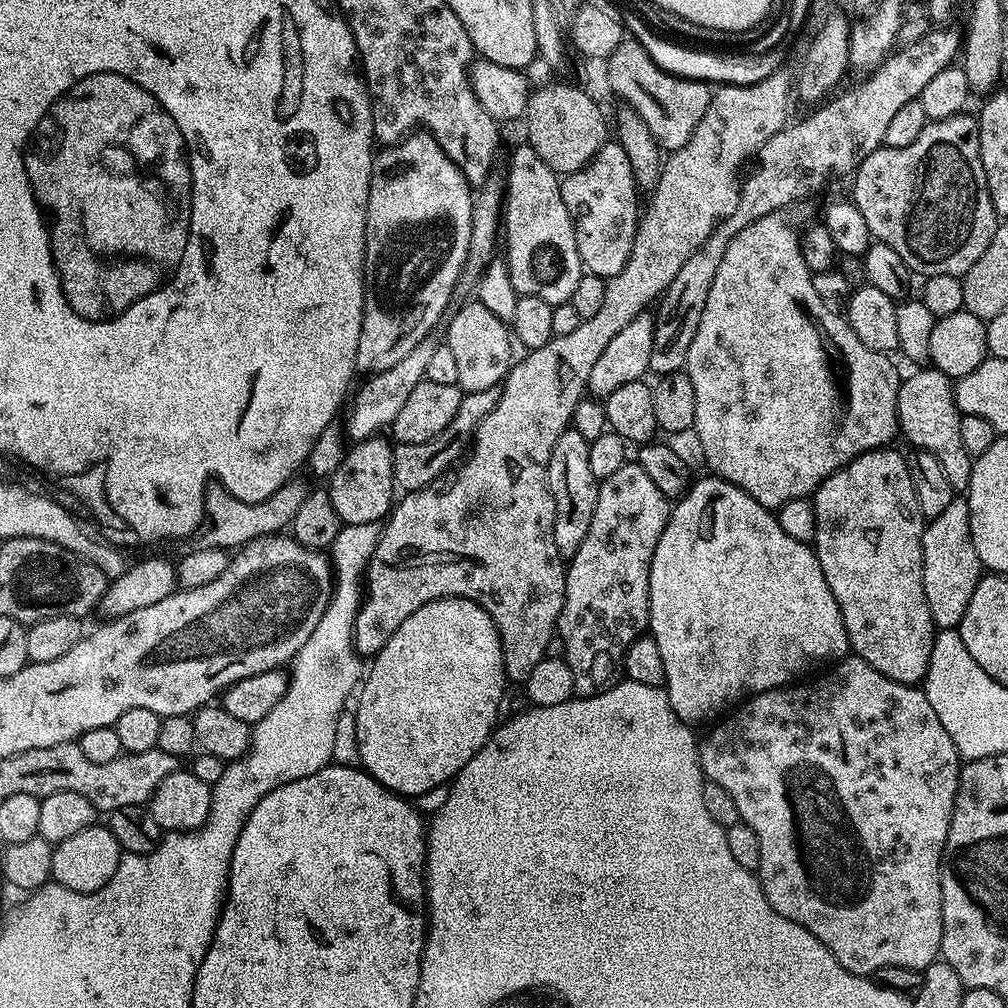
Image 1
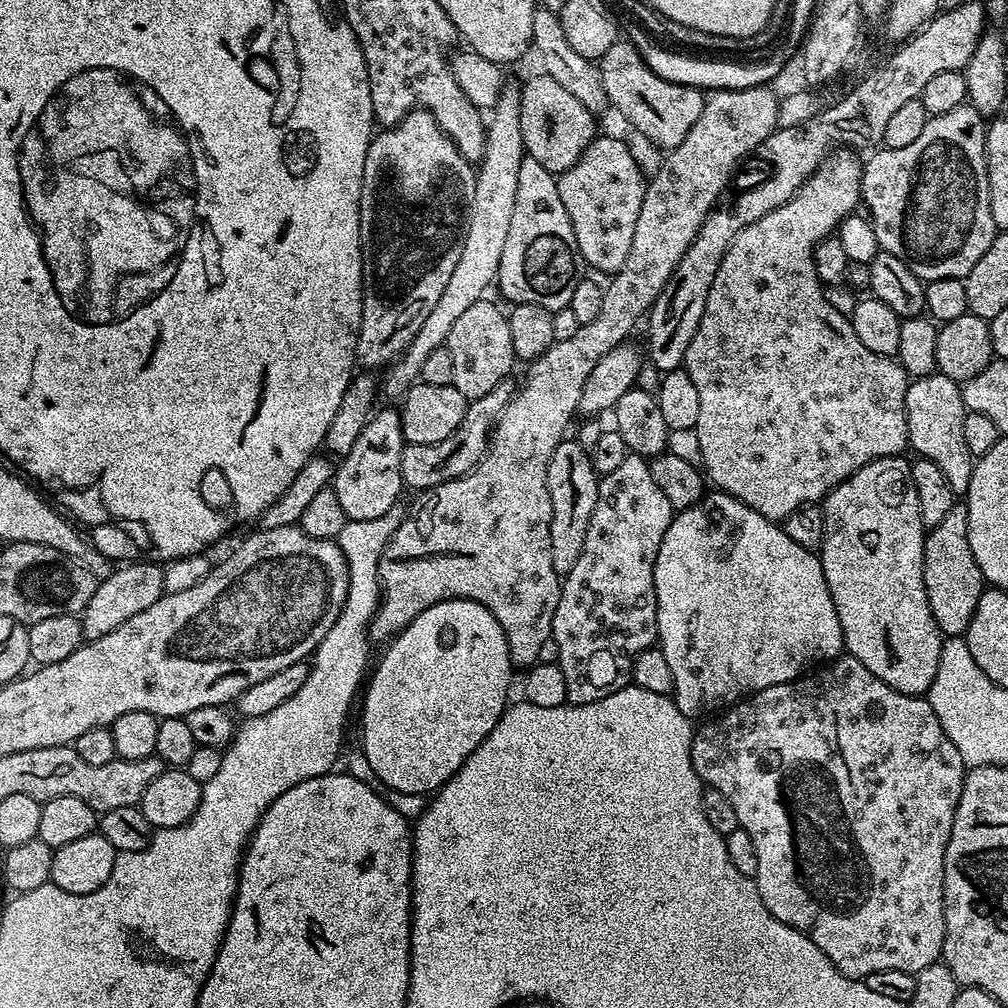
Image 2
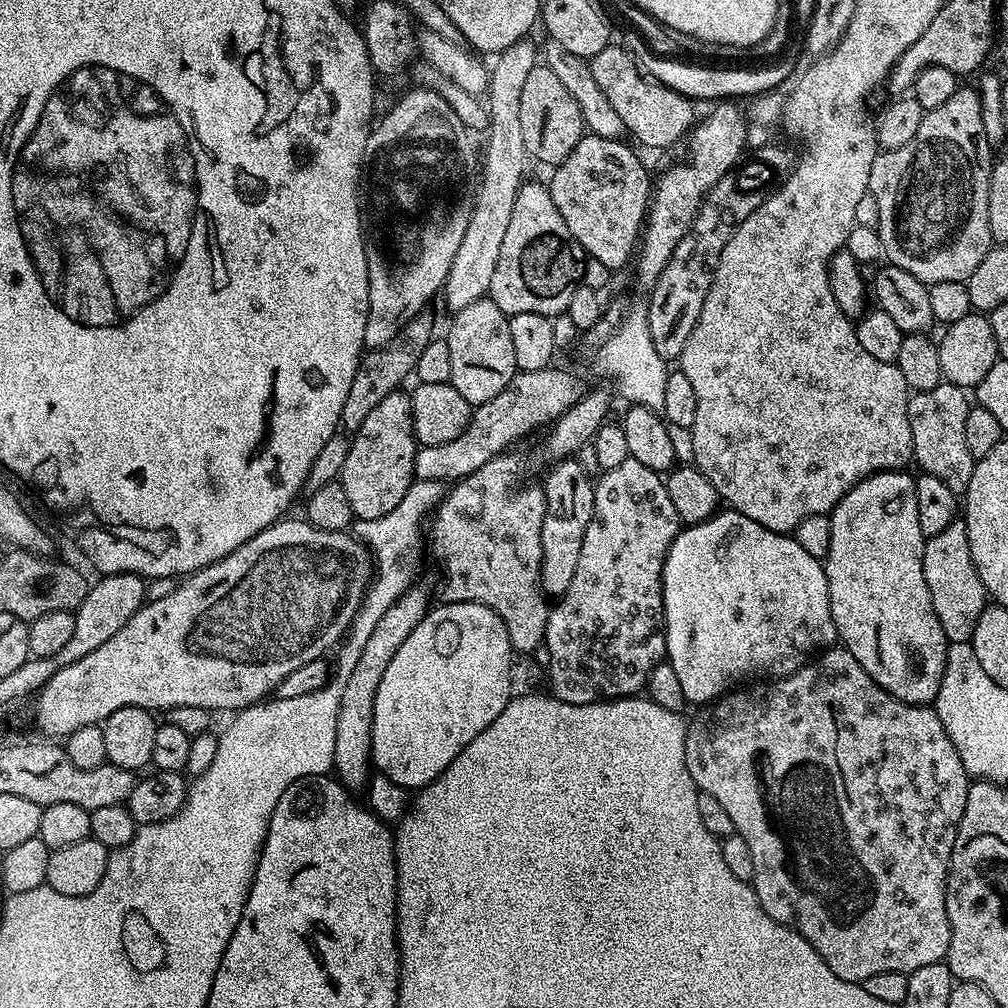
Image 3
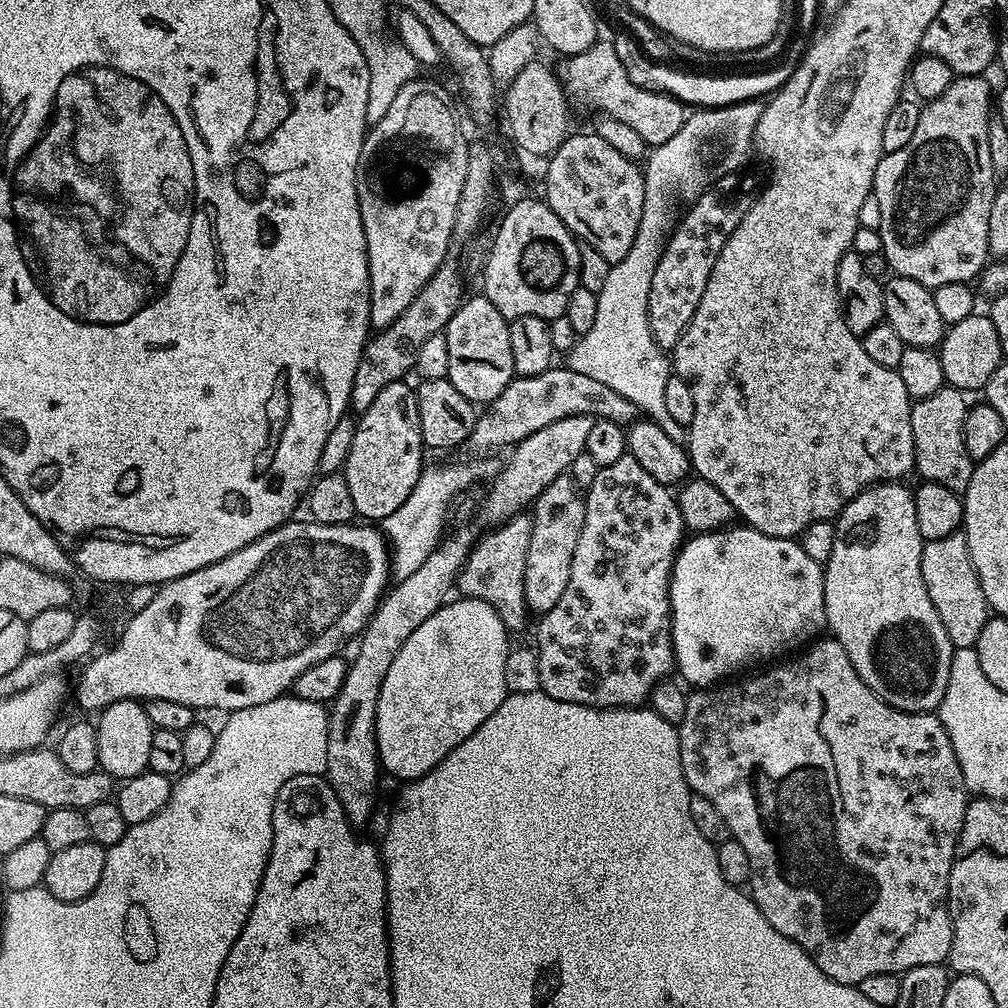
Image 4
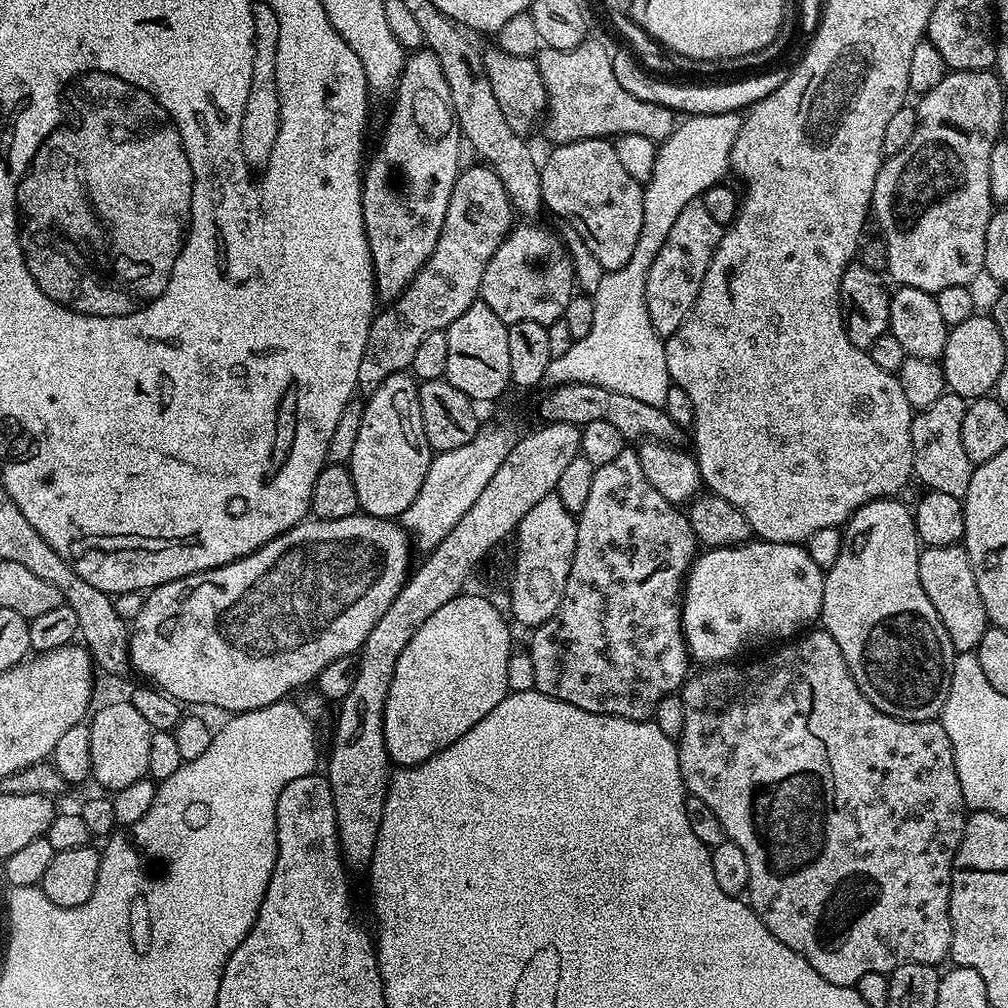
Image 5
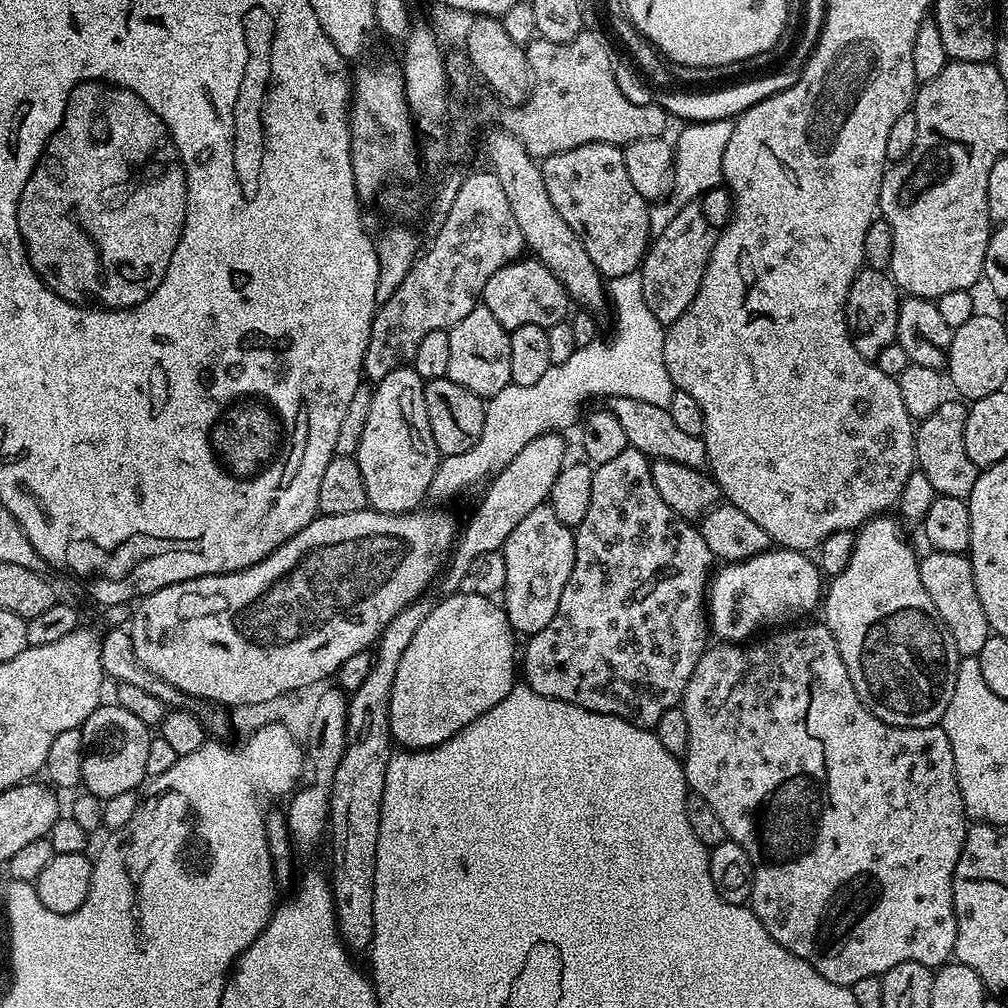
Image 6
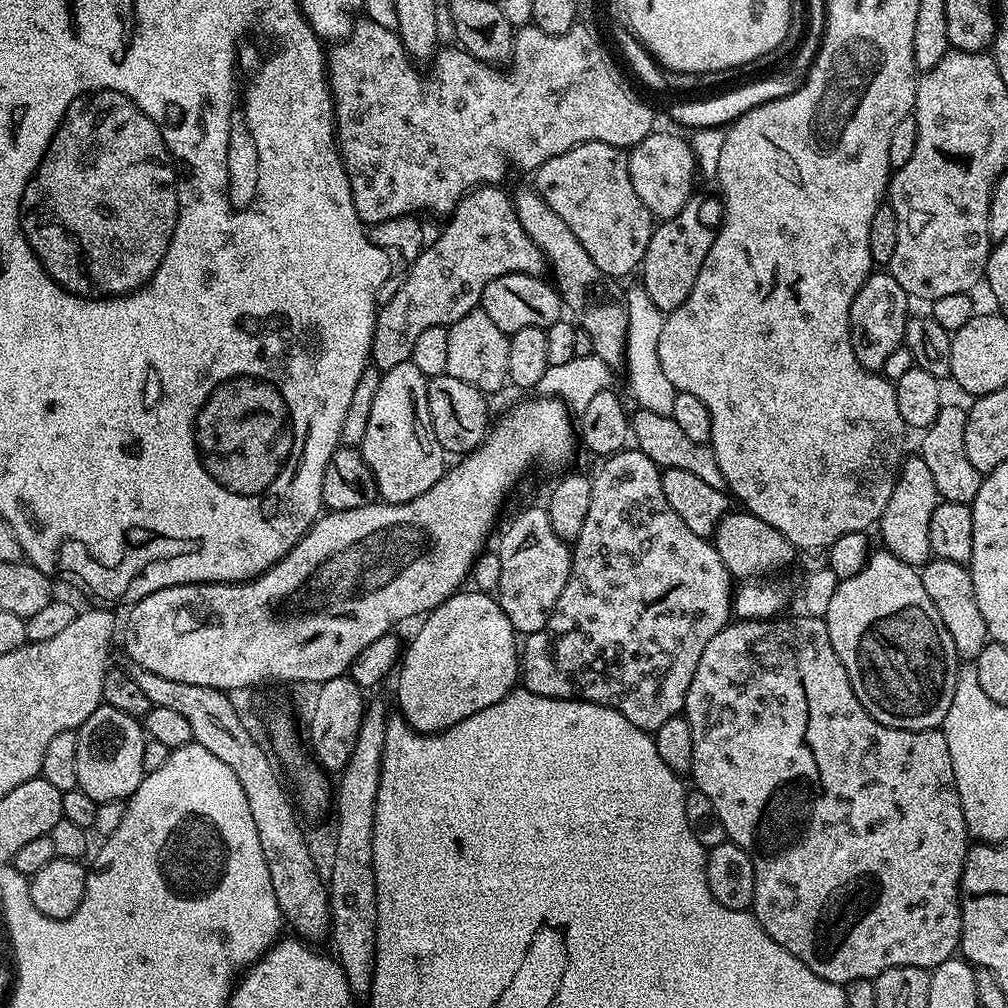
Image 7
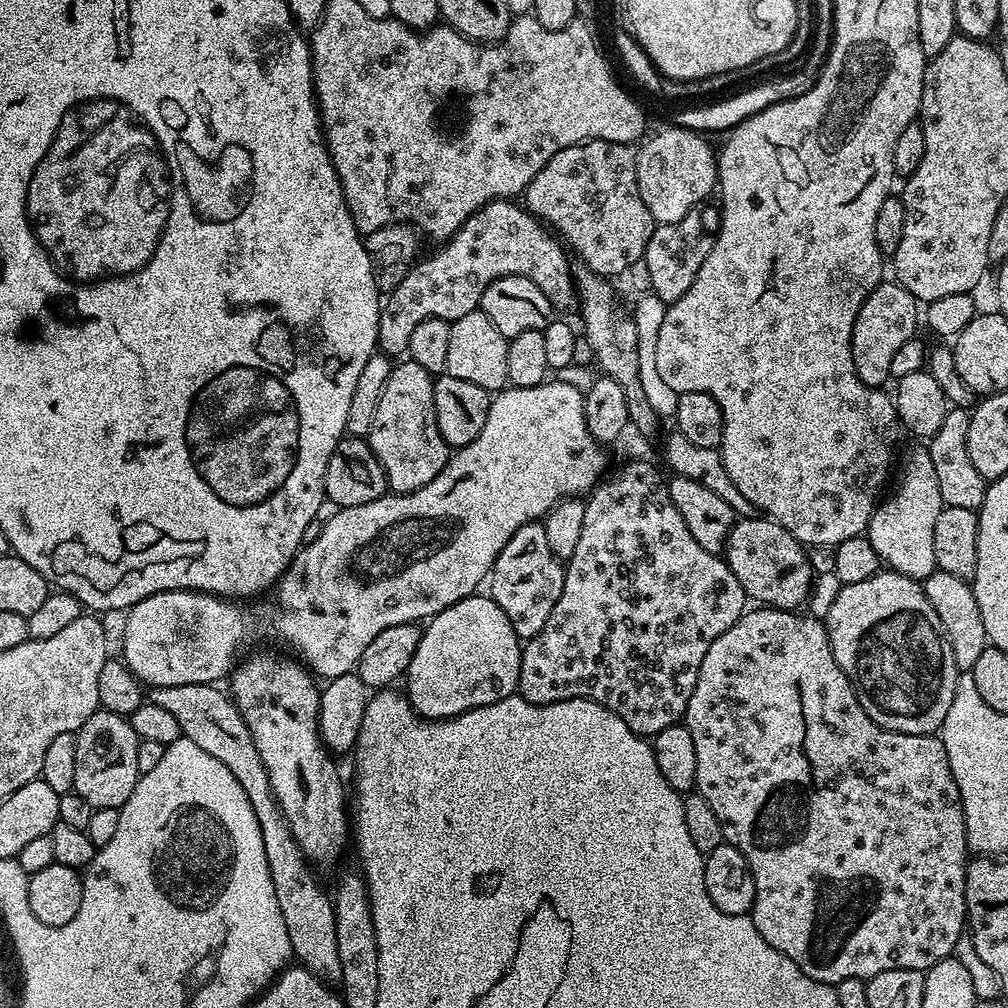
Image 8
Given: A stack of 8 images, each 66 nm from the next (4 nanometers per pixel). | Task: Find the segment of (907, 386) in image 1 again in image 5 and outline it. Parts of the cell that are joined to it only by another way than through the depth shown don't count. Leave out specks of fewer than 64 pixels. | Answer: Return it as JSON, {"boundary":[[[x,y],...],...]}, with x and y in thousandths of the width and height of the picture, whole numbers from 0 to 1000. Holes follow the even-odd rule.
{"boundary":[[[938,388],[931,399],[912,406],[906,412],[903,423],[905,439],[905,467],[908,475],[914,476],[920,487],[931,490],[946,490],[955,496],[958,486],[962,486],[965,458],[954,443],[954,415],[958,415],[960,401],[954,394]]]}

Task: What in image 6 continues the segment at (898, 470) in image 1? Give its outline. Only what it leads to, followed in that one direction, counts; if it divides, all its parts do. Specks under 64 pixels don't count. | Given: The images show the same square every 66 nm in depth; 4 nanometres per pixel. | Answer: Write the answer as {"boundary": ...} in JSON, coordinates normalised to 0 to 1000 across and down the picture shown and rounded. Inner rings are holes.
{"boundary":[[[874,510],[853,521],[848,529],[849,545],[845,548],[843,558],[835,565],[835,569],[824,572],[822,581],[815,591],[815,607],[817,603],[816,618],[821,620],[825,627],[827,637],[831,641],[831,649],[835,649],[835,657],[839,657],[839,665],[843,669],[843,677],[847,677],[847,685],[851,692],[860,702],[866,706],[875,716],[883,720],[895,720],[896,722],[923,722],[932,719],[936,715],[938,704],[942,700],[942,692],[946,689],[946,677],[948,666],[952,660],[953,651],[948,648],[946,633],[942,633],[942,625],[935,617],[931,605],[927,605],[927,597],[923,597],[923,589],[919,589],[919,581],[915,581],[913,572],[913,558],[910,549],[905,549],[903,541],[897,537],[897,528],[893,525],[892,515],[884,516],[884,511]]]}

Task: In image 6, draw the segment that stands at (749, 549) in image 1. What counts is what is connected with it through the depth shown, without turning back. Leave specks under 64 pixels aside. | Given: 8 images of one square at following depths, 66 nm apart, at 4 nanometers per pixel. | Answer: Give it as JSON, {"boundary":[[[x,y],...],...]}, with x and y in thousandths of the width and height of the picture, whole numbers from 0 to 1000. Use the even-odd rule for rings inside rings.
{"boundary":[[[770,542],[739,556],[719,559],[718,564],[705,572],[700,588],[705,630],[714,637],[738,637],[759,625],[793,616],[798,613],[793,611],[809,603],[811,606],[815,595],[815,568],[811,557],[802,555],[806,554],[799,549]]]}

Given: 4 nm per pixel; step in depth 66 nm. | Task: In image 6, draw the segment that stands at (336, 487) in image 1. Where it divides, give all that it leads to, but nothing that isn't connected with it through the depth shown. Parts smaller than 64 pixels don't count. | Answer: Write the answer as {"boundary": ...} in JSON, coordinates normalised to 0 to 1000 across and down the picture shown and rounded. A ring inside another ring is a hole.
{"boundary":[[[408,363],[387,367],[383,375],[372,378],[367,412],[363,414],[363,427],[359,427],[359,438],[355,438],[355,446],[351,453],[355,458],[355,466],[359,466],[359,478],[363,478],[365,503],[371,508],[412,508],[418,503],[417,495],[425,492],[425,483],[438,453],[431,442],[431,431],[427,431],[427,415],[423,415],[422,380]]]}

